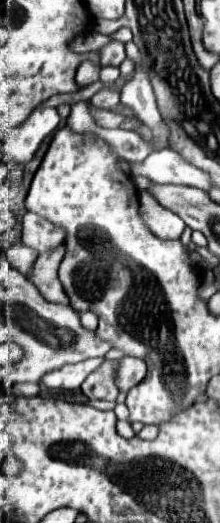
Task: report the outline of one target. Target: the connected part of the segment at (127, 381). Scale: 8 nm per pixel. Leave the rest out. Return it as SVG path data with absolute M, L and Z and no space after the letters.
M123 357L119 361L119 373L117 373L117 385L121 391L129 391L133 385L137 385L147 373L147 363L137 357Z

